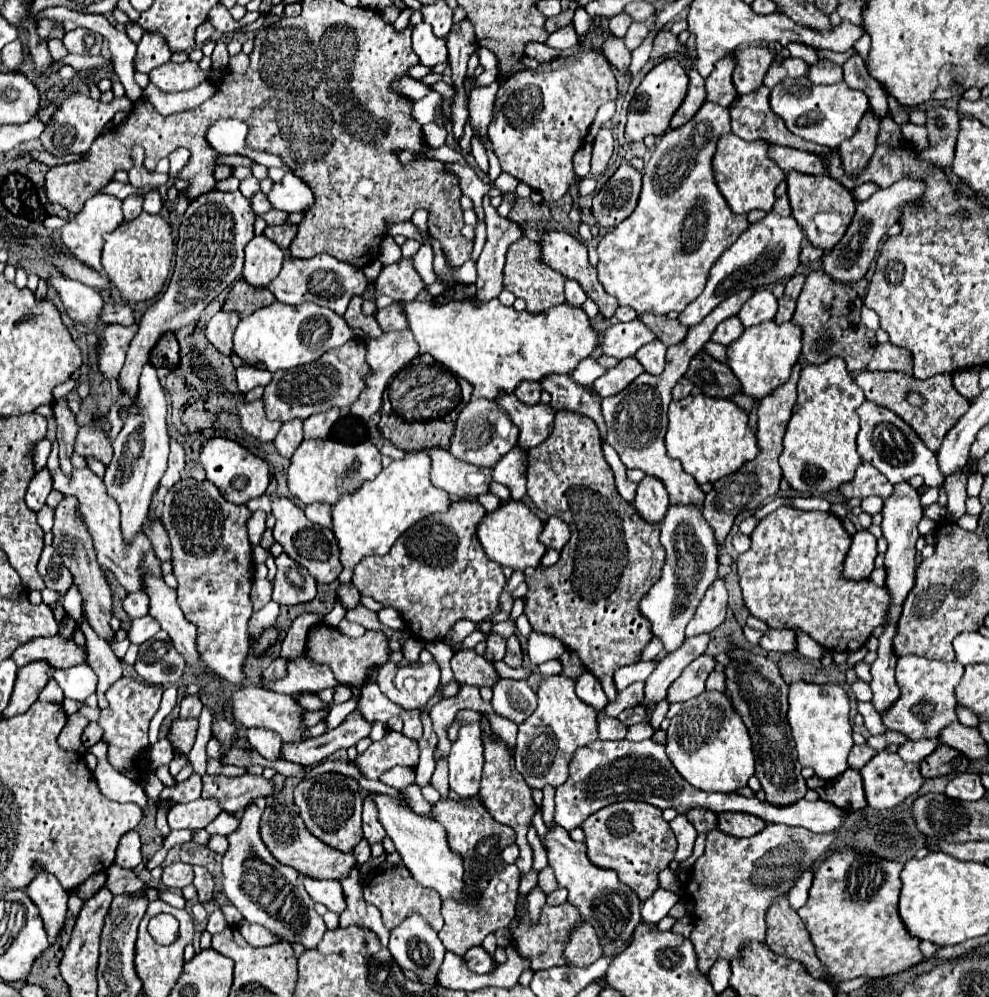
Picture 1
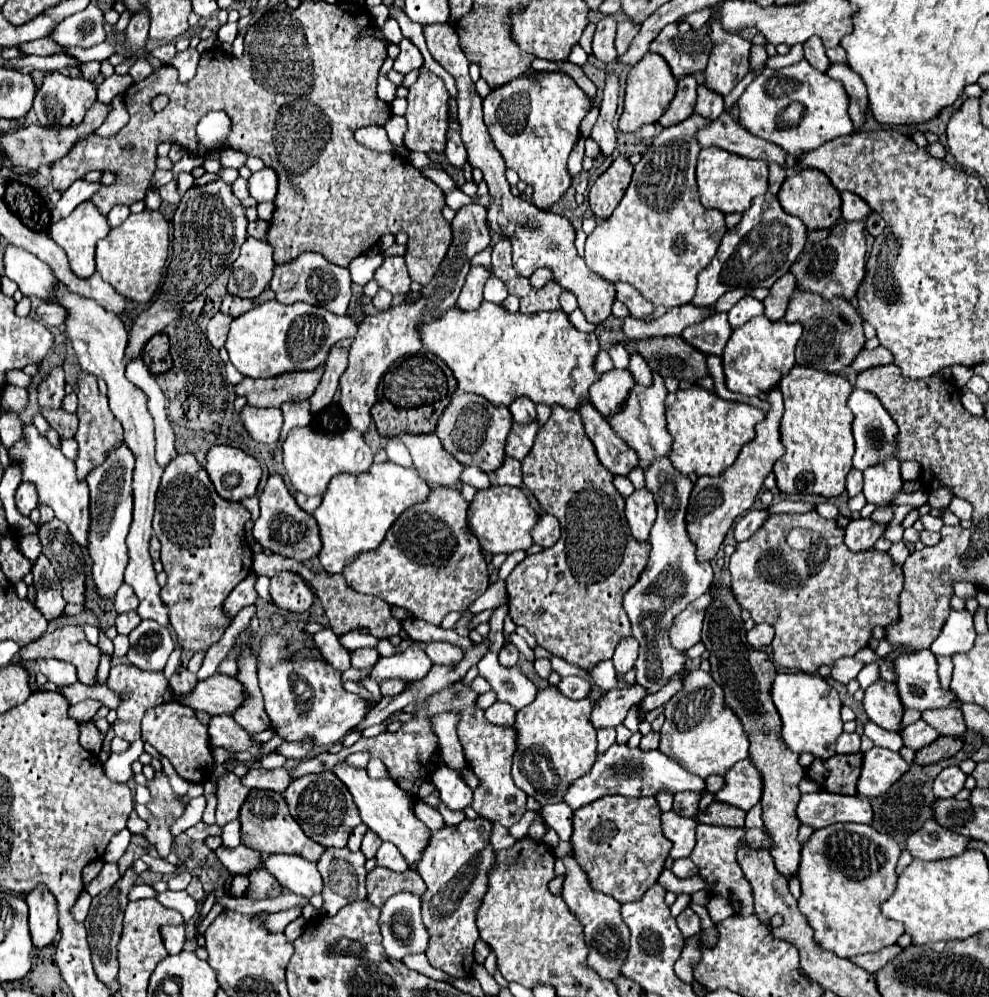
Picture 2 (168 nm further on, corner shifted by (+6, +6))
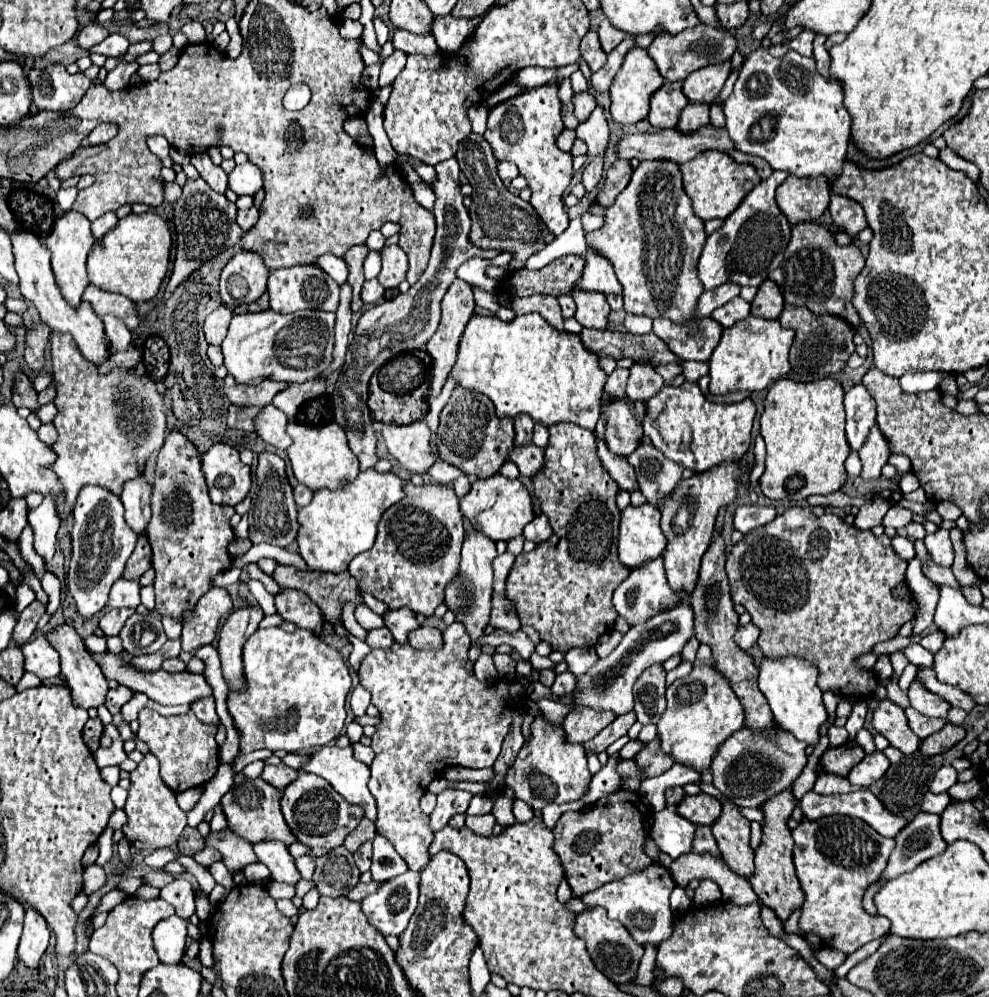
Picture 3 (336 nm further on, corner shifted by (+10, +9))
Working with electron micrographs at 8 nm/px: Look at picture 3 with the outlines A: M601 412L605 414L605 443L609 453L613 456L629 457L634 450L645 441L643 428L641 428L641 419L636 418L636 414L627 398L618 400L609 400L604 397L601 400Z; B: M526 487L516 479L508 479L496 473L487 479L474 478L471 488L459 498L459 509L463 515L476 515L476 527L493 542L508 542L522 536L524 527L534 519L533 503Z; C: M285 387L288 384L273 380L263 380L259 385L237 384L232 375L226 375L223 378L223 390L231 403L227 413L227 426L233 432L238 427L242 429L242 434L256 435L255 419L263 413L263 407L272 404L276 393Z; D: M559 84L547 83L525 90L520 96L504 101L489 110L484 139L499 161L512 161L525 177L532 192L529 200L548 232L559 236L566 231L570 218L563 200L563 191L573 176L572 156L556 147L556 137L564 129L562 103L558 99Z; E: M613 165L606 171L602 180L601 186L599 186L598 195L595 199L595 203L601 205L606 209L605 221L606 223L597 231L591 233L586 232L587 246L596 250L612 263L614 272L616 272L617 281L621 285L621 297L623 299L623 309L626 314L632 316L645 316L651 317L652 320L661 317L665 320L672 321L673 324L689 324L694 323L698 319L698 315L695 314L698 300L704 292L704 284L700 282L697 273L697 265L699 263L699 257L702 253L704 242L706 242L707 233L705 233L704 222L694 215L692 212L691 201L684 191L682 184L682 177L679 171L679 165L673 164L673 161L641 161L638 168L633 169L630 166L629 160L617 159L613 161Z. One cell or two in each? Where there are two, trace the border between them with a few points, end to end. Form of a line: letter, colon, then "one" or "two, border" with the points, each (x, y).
A: one
B: one
C: two, border (231, 404), (259, 405), (262, 408)
D: one
E: two, border (633, 169), (626, 186), (615, 200), (605, 208)

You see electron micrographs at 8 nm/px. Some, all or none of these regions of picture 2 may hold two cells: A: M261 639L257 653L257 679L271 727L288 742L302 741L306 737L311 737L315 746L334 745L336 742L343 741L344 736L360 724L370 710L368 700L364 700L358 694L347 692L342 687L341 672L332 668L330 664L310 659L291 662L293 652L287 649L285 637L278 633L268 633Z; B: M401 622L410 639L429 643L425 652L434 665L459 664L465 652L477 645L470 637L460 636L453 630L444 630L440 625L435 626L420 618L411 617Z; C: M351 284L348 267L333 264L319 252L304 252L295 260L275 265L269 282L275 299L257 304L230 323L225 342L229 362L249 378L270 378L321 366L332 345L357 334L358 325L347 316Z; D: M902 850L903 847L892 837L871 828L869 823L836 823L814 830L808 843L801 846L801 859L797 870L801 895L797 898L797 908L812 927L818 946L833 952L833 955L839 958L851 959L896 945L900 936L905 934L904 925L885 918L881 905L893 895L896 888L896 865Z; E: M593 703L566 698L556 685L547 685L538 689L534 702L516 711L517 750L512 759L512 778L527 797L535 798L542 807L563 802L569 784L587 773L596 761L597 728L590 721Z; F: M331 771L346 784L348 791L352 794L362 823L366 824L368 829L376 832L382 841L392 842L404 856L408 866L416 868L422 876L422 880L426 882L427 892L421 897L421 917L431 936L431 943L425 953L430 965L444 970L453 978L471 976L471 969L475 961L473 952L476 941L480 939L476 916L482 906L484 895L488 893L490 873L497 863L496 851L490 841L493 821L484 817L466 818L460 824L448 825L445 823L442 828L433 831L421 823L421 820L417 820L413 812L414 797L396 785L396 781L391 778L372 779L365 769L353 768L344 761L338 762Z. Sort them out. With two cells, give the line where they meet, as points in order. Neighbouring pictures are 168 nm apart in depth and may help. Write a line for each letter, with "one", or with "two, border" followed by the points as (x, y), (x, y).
A: one
B: two, border (428, 642), (446, 640), (454, 643), (464, 652)
C: two, border (274, 299), (281, 303), (306, 301), (333, 313), (346, 315)
D: one
E: one
F: two, border (433, 831), (423, 850), (416, 868)

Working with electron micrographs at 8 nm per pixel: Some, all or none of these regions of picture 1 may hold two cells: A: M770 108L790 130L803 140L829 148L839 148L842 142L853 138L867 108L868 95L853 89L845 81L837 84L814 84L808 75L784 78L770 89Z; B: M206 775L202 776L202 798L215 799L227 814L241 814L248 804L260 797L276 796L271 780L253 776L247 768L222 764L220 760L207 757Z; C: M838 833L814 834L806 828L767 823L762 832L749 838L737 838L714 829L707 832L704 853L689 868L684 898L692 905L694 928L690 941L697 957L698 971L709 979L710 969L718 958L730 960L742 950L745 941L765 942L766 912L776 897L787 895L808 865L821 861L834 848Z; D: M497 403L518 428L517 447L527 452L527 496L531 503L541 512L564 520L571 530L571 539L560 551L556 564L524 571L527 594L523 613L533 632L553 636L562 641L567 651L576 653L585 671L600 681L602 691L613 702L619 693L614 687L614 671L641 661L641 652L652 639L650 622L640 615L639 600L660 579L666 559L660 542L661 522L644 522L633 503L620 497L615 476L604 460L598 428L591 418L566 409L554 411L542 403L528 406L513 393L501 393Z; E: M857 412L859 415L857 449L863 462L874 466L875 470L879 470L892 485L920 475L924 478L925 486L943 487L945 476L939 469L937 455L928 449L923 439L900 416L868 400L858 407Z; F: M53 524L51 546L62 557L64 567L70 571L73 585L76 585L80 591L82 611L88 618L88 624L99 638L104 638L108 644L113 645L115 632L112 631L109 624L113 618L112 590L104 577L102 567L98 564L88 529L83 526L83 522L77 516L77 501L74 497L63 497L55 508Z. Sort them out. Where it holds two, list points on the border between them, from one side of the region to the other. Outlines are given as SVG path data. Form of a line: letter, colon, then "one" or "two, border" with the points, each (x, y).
A: one
B: two, border (246, 773), (233, 777), (207, 774)
C: one
D: two, border (555, 411), (549, 435), (527, 453)
E: one
F: one

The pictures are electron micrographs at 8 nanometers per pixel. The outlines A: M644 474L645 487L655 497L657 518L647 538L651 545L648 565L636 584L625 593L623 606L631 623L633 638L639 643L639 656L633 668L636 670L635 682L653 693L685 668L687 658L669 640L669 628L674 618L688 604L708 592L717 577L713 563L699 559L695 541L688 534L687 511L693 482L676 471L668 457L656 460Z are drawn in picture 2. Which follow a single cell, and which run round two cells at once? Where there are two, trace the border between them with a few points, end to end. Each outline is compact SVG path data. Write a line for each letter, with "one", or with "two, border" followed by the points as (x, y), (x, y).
A: one

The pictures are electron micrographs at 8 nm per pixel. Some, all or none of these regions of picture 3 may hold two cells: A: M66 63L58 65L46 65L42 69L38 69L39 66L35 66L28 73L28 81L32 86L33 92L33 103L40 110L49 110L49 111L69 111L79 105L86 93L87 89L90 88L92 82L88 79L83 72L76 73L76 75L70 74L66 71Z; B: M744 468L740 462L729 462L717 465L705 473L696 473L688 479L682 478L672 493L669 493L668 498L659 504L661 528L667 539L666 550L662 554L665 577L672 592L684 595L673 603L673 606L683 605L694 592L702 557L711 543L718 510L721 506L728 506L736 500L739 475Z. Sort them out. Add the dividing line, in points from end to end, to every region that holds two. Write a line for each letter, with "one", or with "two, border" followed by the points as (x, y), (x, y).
A: one
B: one

